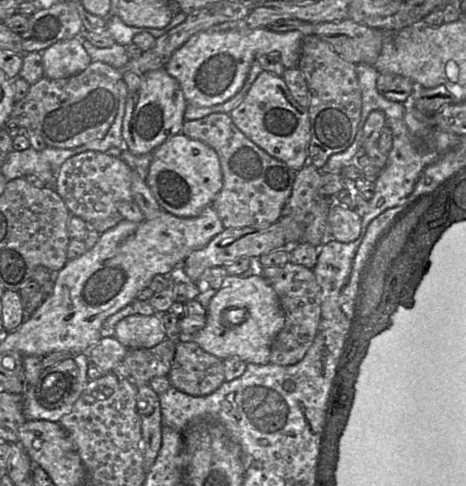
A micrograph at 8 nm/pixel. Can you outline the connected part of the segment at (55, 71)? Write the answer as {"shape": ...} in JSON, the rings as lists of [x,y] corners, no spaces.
{"shape":[[[78,37],[57,41],[41,51],[44,77],[62,79],[84,71],[92,62]]]}

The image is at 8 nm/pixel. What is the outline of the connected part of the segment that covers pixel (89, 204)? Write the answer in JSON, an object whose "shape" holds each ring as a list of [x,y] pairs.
{"shape":[[[85,151],[68,158],[60,167],[54,183],[54,190],[62,198],[71,215],[84,220],[88,225],[104,220],[117,211],[117,203],[132,201],[132,169],[122,160],[107,155],[105,152]]]}

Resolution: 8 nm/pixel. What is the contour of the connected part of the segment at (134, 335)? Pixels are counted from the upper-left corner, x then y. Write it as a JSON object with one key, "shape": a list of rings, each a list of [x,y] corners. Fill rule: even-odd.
{"shape":[[[158,314],[126,316],[115,325],[114,331],[114,337],[127,349],[152,348],[166,338]]]}

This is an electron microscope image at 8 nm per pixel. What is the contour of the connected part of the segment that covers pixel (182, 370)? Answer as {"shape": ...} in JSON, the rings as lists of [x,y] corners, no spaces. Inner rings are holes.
{"shape":[[[182,338],[176,342],[167,377],[176,389],[192,396],[205,396],[225,381],[223,360],[206,352],[194,341]]]}

